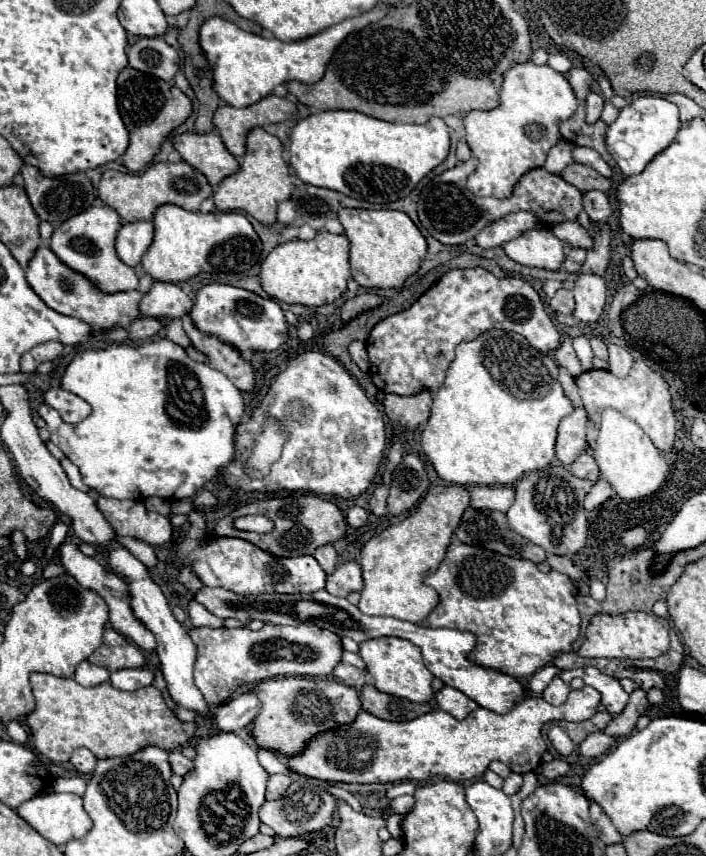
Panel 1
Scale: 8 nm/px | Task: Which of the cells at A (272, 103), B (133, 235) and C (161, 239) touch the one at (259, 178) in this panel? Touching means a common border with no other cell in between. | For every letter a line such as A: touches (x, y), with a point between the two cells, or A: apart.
A: touches (246, 138)
B: apart
C: touches (230, 211)

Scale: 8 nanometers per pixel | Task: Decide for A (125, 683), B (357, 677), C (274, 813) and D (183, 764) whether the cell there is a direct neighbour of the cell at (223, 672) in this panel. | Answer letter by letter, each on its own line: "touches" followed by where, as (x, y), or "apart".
A: apart
B: touches (334, 667)
C: apart
D: apart

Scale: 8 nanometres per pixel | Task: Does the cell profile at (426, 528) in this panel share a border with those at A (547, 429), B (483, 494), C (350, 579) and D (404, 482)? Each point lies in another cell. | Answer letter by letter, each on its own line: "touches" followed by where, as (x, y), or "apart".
A: touches (459, 485)
B: touches (469, 496)
C: touches (361, 576)
D: touches (420, 499)

